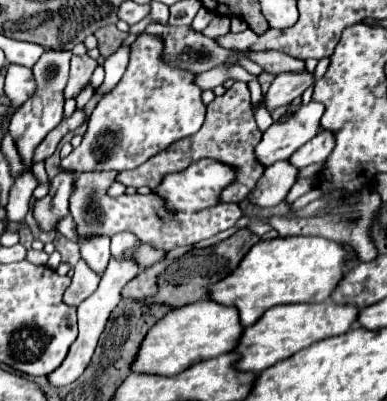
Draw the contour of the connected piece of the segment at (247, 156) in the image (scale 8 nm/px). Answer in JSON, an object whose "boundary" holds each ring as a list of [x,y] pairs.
{"boundary":[[[235,81],[233,87],[227,89],[223,97],[217,97],[207,105],[205,123],[195,135],[189,135],[189,137],[169,145],[165,151],[157,153],[153,159],[145,161],[141,167],[119,173],[117,181],[121,181],[127,187],[147,185],[149,189],[155,189],[155,187],[159,187],[159,183],[163,181],[163,177],[167,173],[179,173],[201,159],[213,159],[213,161],[233,167],[233,171],[235,171],[235,181],[221,191],[219,201],[223,201],[223,203],[243,201],[251,193],[251,189],[257,185],[259,177],[265,171],[265,167],[255,157],[255,145],[261,141],[261,131],[257,129],[253,111],[249,111],[249,107],[251,107],[251,99],[249,99],[247,85],[241,81]]]}

